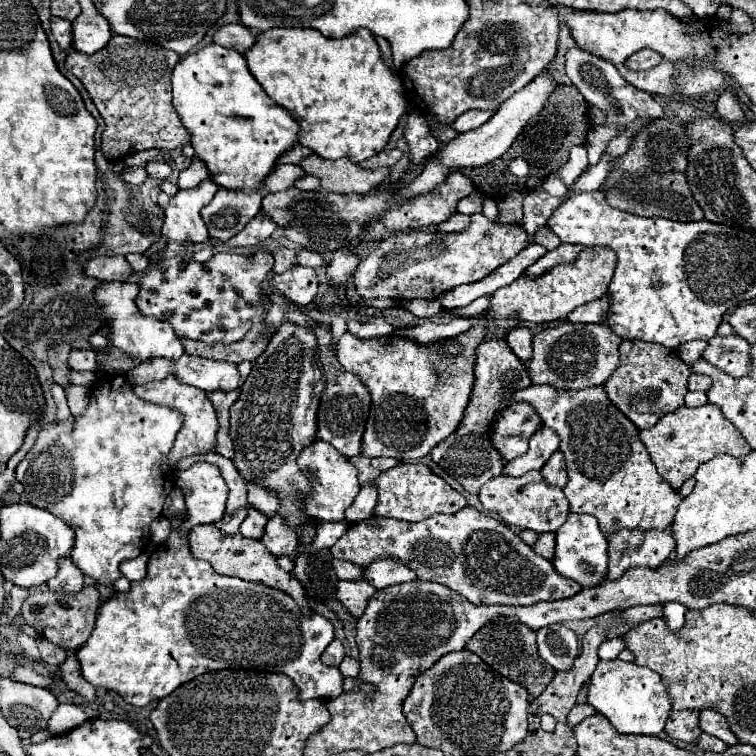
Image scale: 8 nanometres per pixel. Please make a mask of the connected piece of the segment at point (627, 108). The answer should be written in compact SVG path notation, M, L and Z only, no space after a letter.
M580 48L568 50L568 54L566 54L566 76L582 92L582 96L586 98L588 104L592 104L596 108L602 108L606 112L606 116L608 116L604 126L596 126L596 130L592 128L588 132L586 148L588 148L590 164L599 162L606 144L614 136L618 136L620 132L630 128L630 124L634 124L638 120L658 120L658 118L664 118L664 108L648 92L638 90L632 84L628 84L620 76L620 72L608 60L600 60L598 56L592 56L590 52L584 52Z

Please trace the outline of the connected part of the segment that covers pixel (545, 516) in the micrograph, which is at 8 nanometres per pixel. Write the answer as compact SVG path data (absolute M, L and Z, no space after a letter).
M540 470L536 472L526 472L524 476L496 476L492 480L488 480L480 492L478 498L484 506L486 512L494 512L498 514L498 518L502 522L506 522L508 526L518 526L518 528L528 528L534 532L556 532L566 516L568 516L568 500L562 492L562 488L554 488L554 484L548 484Z

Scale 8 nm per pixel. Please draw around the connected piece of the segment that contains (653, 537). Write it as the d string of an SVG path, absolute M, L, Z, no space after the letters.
M620 530L608 536L608 572L604 580L616 580L634 566L658 568L676 550L672 532Z

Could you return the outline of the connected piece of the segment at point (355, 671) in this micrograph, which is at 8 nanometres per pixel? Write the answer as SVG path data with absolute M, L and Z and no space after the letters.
M346 656L346 658L342 660L342 664L338 666L338 670L342 672L342 676L358 676L358 674L360 674L360 664L358 664L358 660Z

